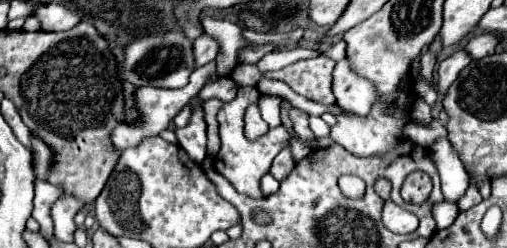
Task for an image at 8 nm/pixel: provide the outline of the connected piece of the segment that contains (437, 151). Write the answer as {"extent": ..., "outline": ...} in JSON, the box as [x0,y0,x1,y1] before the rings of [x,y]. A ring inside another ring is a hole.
{"extent":[429,138,469,202],"outline":[[[447,138],[435,140],[433,146],[429,146],[429,156],[437,162],[437,170],[441,176],[441,190],[445,194],[445,200],[457,202],[469,188],[469,174],[465,166],[461,166],[461,160],[457,154],[453,154],[453,146],[449,146]]]}

